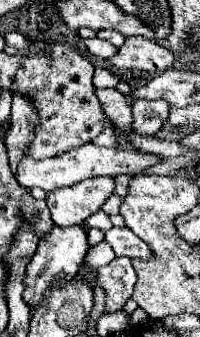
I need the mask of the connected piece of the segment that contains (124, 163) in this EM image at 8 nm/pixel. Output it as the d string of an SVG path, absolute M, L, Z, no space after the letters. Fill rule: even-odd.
M85 143L81 147L75 147L71 151L65 151L61 155L55 155L51 159L33 159L33 157L25 157L21 159L19 167L17 167L17 181L21 187L41 187L45 191L53 191L57 187L67 187L73 185L77 181L89 179L89 177L99 177L99 175L145 175L147 169L159 165L163 161L163 157L159 155L147 155L147 153L137 153L131 149L107 149L107 147L97 147L93 143Z

